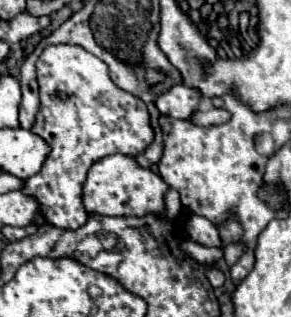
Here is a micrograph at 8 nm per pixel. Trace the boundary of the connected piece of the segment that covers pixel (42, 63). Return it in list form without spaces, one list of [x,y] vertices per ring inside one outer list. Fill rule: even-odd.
[[[82,46],[46,47],[36,62],[36,70],[40,84],[40,112],[32,132],[42,136],[52,152],[42,170],[26,180],[22,192],[40,202],[40,212],[48,224],[76,230],[88,220],[88,212],[82,204],[82,184],[90,166],[110,154],[138,156],[154,140],[154,132],[146,104],[140,98],[122,92],[110,80],[108,66]],[[56,94],[64,94],[66,98],[60,100]]]

